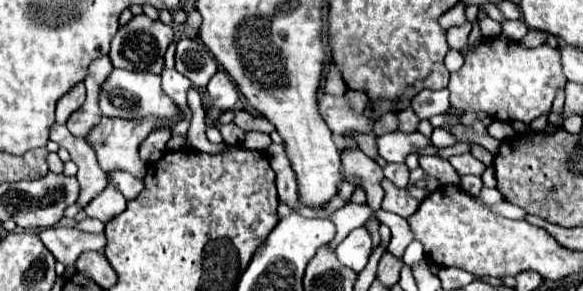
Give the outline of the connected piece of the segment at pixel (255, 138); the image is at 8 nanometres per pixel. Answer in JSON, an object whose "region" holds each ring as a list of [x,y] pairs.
{"region":[[[249,132],[249,134],[245,134],[245,140],[243,140],[242,144],[243,148],[261,150],[261,152],[265,152],[269,146],[271,146],[271,138],[267,134],[261,134],[261,132]]]}

